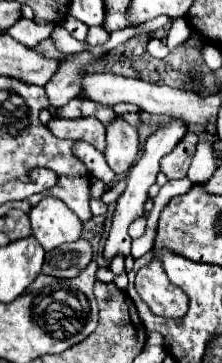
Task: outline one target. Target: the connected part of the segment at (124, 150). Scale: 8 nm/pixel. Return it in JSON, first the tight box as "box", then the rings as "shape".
{"box":[107,118,139,174],"shape":[[[115,118],[107,126],[107,164],[115,174],[125,174],[139,152],[137,128],[127,124],[123,118]]]}

